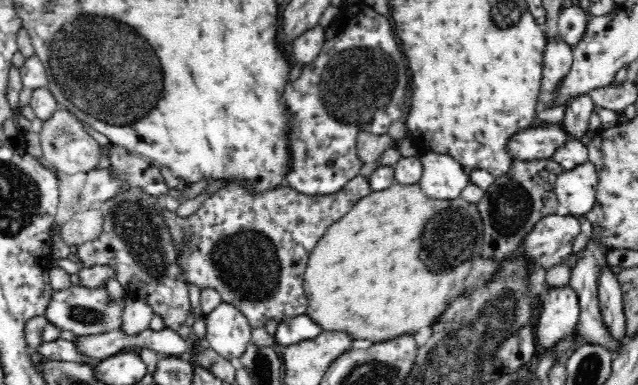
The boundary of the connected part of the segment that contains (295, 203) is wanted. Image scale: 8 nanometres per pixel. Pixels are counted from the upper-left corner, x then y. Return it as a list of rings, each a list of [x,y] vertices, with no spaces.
[[[357,175],[356,178],[347,182],[339,192],[335,192],[335,194],[325,194],[325,196],[310,196],[309,194],[302,194],[301,192],[288,187],[287,184],[277,187],[274,190],[267,190],[266,192],[255,194],[253,191],[247,189],[247,183],[245,183],[245,181],[238,181],[237,183],[227,183],[227,186],[205,200],[203,206],[201,206],[195,214],[187,216],[187,218],[180,218],[176,214],[173,214],[173,212],[166,212],[166,210],[161,212],[161,217],[163,217],[165,225],[169,227],[169,233],[171,233],[173,245],[175,245],[175,249],[177,249],[177,253],[179,253],[180,275],[184,282],[186,282],[187,285],[195,284],[195,286],[199,286],[201,289],[214,288],[220,294],[222,302],[228,302],[229,304],[236,306],[241,313],[243,313],[243,316],[249,321],[251,329],[265,329],[268,320],[275,319],[278,323],[281,323],[287,317],[294,318],[308,314],[307,304],[309,304],[309,299],[307,299],[307,295],[305,295],[303,274],[307,267],[311,252],[317,247],[320,238],[326,234],[326,231],[335,222],[344,218],[351,211],[351,208],[361,200],[361,198],[367,197],[369,194],[372,194],[372,189],[369,180],[365,175]]]

